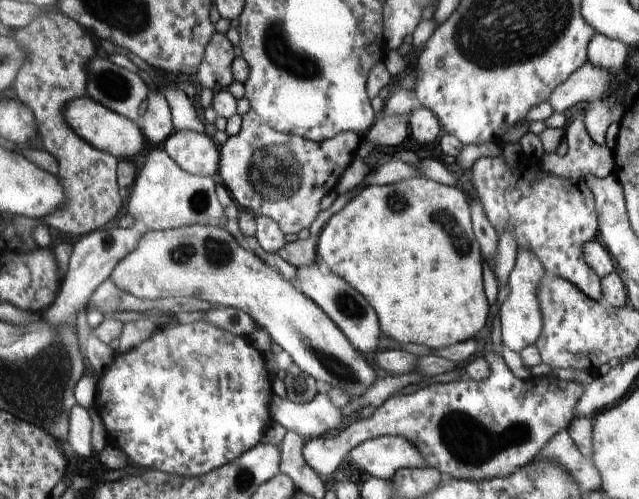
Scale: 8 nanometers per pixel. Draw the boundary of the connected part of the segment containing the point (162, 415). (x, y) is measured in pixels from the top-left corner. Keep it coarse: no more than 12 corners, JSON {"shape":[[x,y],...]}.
{"shape":[[162,325],[94,407],[130,463],[198,477],[260,444],[248,338]]}

